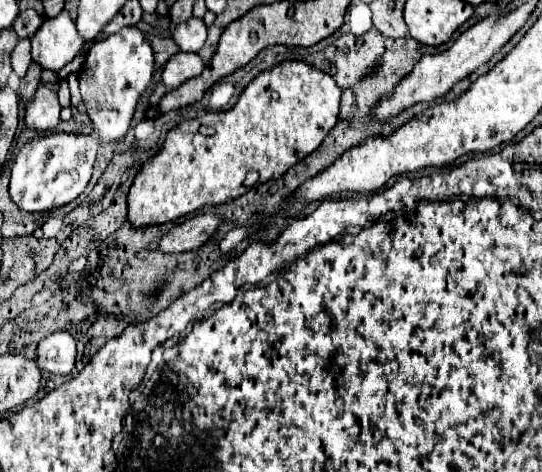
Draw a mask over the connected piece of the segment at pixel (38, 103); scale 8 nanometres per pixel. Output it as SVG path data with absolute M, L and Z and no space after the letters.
M44 84L36 90L34 98L28 102L24 124L36 132L50 132L60 122L60 104L56 94Z

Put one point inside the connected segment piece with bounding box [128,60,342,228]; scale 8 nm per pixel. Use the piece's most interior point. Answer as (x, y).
(283, 115)

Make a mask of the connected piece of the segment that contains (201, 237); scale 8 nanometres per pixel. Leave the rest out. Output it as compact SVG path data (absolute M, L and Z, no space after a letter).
M198 214L194 218L188 218L184 222L176 224L168 234L164 234L162 240L158 242L156 250L162 254L198 250L214 234L214 230L220 226L220 222L222 222L220 216L216 216L216 214Z

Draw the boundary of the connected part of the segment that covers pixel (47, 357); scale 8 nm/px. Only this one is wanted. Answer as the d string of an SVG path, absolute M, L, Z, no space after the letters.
M54 332L52 336L44 338L36 350L36 364L42 372L50 376L66 376L72 372L76 360L76 342L74 338L64 332Z

